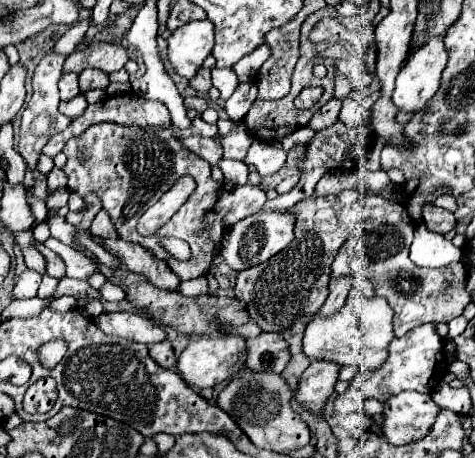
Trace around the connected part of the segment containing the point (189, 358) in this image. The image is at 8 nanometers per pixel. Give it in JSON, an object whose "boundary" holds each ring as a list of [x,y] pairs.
{"boundary":[[[203,337],[197,341],[191,341],[185,351],[177,359],[177,371],[181,379],[191,387],[191,389],[205,389],[205,387],[215,387],[227,379],[231,379],[235,373],[239,373],[245,365],[245,339],[243,337]]]}

